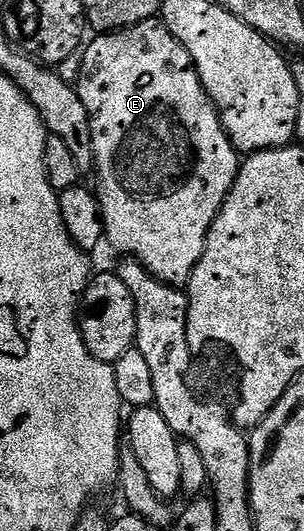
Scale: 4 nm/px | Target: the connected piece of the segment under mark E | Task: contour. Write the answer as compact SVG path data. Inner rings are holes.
M149 18L147 22L129 26L127 30L102 32L92 38L89 39L90 47L88 42L83 51L83 66L82 71L79 72L76 89L92 124L94 174L96 179L98 178L96 193L102 209L102 223L106 229L105 241L108 246L110 242L111 248L119 250L122 256L142 265L152 277L167 282L170 286L185 287L190 281L196 264L202 258L208 232L236 180L240 155L226 135L226 129L222 126L222 115L214 107L214 101L208 96L198 71L194 69L194 61L191 60L190 53L183 48L180 40L176 40L176 36L172 36L172 32L168 32L165 22L158 18Z

